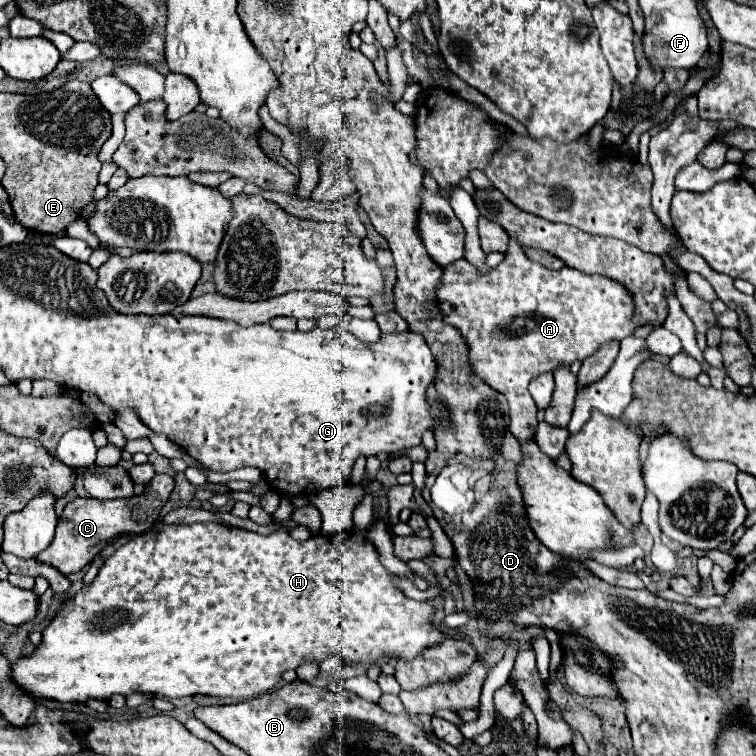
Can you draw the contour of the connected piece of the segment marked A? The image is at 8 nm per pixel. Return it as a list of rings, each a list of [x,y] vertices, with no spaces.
[[[515,240],[509,242],[509,250],[503,262],[489,272],[477,270],[465,258],[451,262],[439,280],[435,298],[443,322],[457,328],[461,336],[465,336],[471,370],[479,378],[483,378],[487,386],[507,398],[511,418],[509,430],[523,442],[533,440],[537,428],[535,414],[538,408],[527,390],[529,382],[541,372],[569,368],[573,362],[581,362],[591,356],[605,340],[623,340],[635,330],[635,324],[631,322],[631,294],[619,282],[603,276],[585,276],[583,272],[573,268],[563,268],[557,272],[543,268],[541,264],[531,262]]]

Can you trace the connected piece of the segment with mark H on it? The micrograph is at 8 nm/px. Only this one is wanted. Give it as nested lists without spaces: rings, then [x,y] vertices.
[[[157,524],[157,526],[161,528],[159,534],[149,530],[145,534],[131,536],[127,544],[123,544],[117,552],[113,552],[101,566],[95,580],[89,586],[83,586],[75,598],[69,598],[61,604],[59,612],[53,616],[53,620],[43,630],[41,644],[33,650],[33,654],[23,656],[11,664],[11,680],[25,694],[29,694],[35,702],[57,700],[63,704],[87,704],[93,698],[107,702],[113,694],[129,696],[133,692],[165,696],[165,698],[207,694],[207,696],[219,696],[219,698],[247,700],[247,698],[255,698],[263,692],[273,690],[281,682],[281,672],[293,670],[305,660],[323,662],[333,650],[341,652],[343,658],[349,662],[355,662],[355,660],[377,662],[383,656],[411,660],[419,656],[425,648],[443,642],[443,634],[431,626],[433,606],[429,602],[411,600],[401,590],[397,590],[391,582],[393,574],[389,574],[379,562],[377,548],[367,538],[355,534],[353,530],[339,532],[335,536],[313,536],[305,542],[297,542],[285,530],[263,536],[257,532],[227,528],[221,524],[191,524],[191,526]]]

